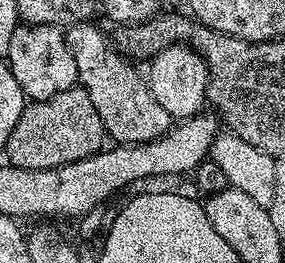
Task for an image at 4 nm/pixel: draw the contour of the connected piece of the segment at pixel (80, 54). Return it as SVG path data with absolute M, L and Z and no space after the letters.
M91 20L77 22L68 25L65 30L67 46L79 69L78 85L89 92L89 100L93 100L93 108L97 108L97 116L101 116L103 129L112 143L152 142L171 129L172 116L161 108L161 104L157 104L141 74L131 67L134 65L130 61L107 44L106 36L95 24Z

